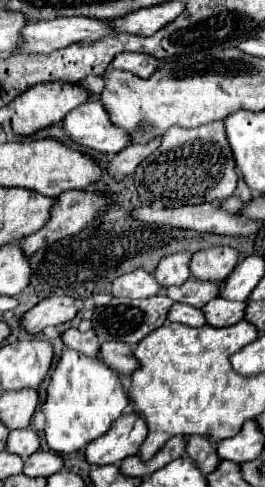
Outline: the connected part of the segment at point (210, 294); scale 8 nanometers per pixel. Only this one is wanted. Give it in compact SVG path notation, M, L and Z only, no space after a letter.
M188 279L186 283L182 283L178 287L168 287L166 295L172 301L188 303L188 305L194 305L194 307L202 307L202 305L206 305L210 299L214 299L218 295L218 285L216 283L208 283L208 281Z

